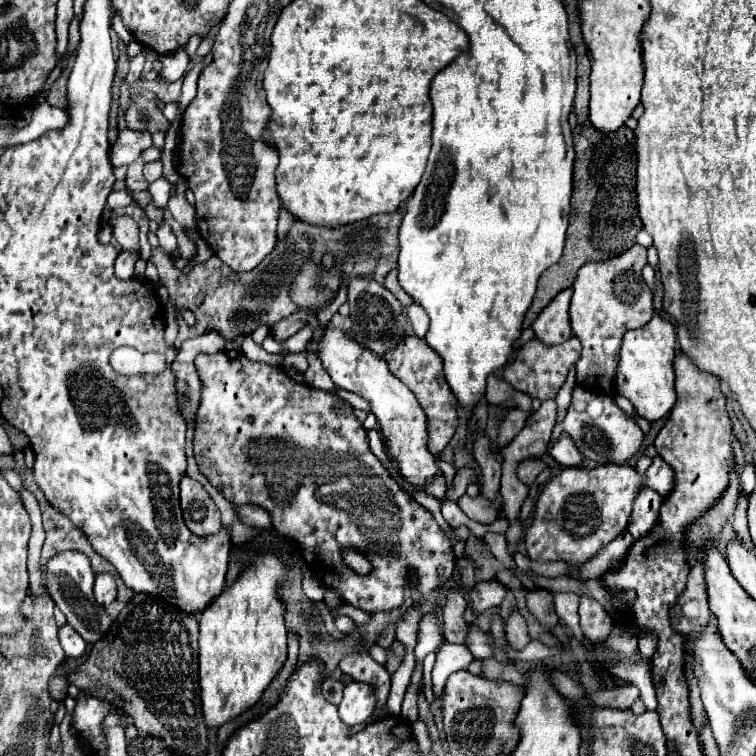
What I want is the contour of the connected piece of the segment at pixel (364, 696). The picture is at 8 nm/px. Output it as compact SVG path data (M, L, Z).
M351 681L345 687L343 701L339 703L339 715L345 723L359 725L373 715L375 705L377 705L375 687L361 681Z

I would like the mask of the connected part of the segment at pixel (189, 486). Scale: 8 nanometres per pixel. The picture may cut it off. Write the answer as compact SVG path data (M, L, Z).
M193 477L181 479L181 509L189 531L195 535L209 535L221 529L221 517L205 487Z

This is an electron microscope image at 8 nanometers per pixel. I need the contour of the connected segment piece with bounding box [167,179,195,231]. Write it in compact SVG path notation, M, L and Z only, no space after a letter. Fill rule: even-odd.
M179 179L175 187L177 187L177 195L169 199L169 205L167 207L169 207L171 215L175 217L175 221L179 221L183 229L189 229L191 231L191 229L195 229L195 209L185 199L187 183L183 179Z

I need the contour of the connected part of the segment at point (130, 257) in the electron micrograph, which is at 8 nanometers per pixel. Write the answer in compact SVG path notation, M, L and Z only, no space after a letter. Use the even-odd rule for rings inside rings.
M121 251L117 261L115 261L115 273L117 273L117 279L131 279L133 277L133 265L135 265L137 257L133 253L127 253L127 251Z

